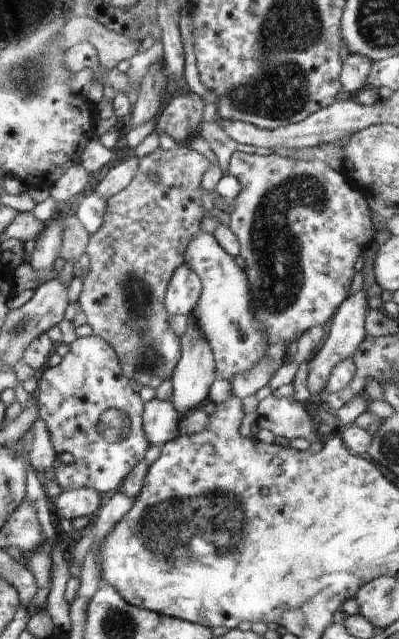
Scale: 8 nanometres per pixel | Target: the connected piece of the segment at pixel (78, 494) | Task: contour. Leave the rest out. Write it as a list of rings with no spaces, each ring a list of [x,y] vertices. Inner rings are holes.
[[[78,487],[78,489],[64,489],[51,509],[55,519],[64,518],[72,521],[75,518],[96,515],[100,504],[101,494],[96,489]]]

